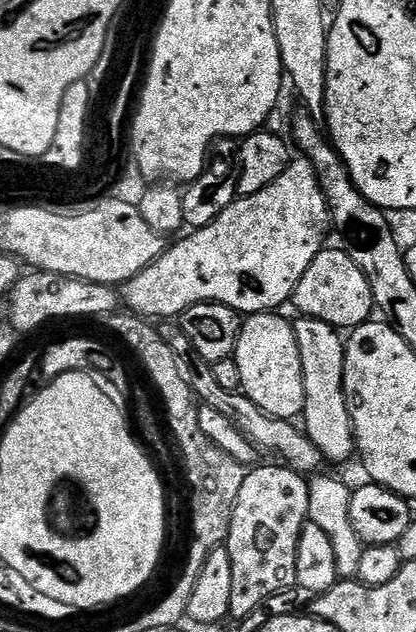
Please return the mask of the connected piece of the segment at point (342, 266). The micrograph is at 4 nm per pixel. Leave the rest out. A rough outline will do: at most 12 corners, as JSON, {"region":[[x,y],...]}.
{"region":[[322,249],[291,303],[338,329],[370,322],[371,285],[344,249]]}

